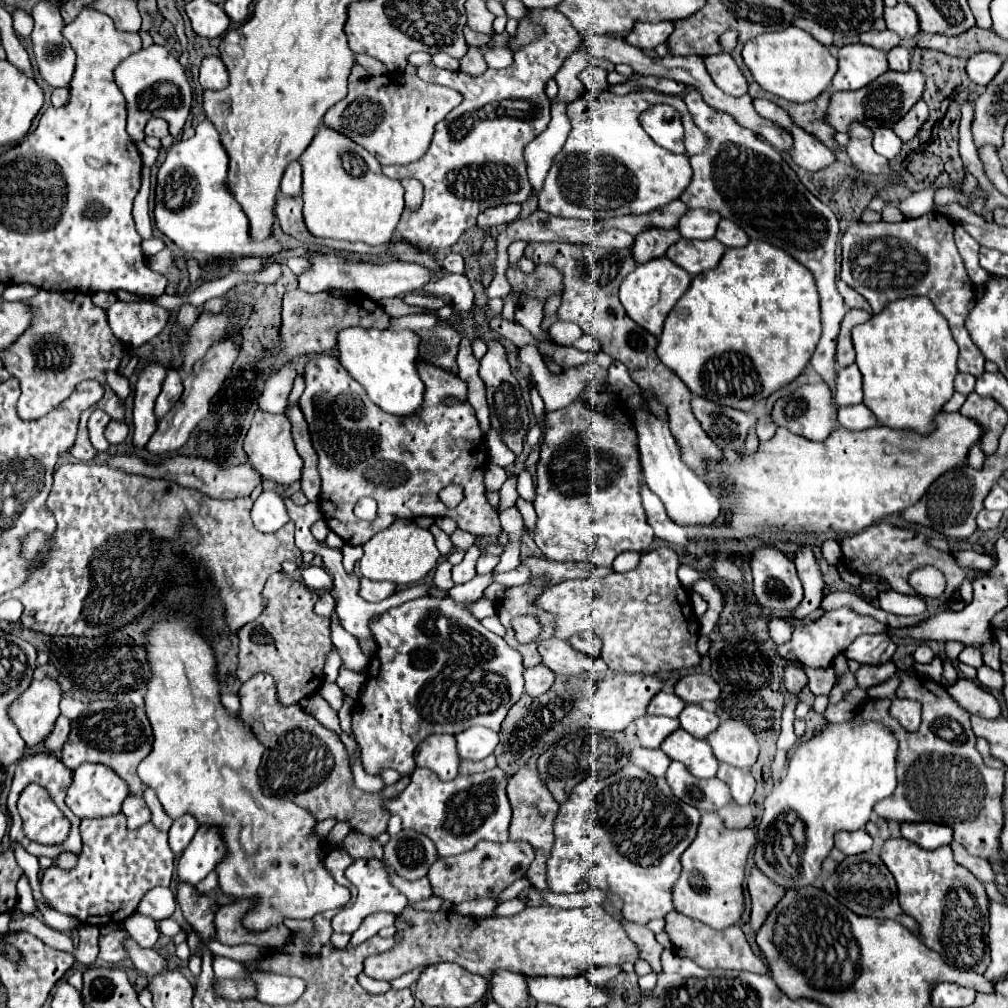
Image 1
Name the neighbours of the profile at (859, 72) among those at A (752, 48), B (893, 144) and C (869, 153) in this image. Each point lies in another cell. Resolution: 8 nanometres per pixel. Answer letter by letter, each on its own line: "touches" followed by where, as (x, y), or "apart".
A: touches (836, 71)
B: apart
C: apart

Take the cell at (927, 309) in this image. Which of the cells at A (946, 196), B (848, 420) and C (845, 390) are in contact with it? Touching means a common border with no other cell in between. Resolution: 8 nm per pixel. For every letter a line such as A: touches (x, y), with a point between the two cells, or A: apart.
A: apart
B: touches (871, 411)
C: touches (861, 380)

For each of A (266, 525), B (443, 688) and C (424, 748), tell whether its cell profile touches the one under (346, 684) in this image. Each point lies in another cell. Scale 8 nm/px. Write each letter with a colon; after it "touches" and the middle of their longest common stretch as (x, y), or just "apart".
A: apart
B: touches (365, 687)
C: apart

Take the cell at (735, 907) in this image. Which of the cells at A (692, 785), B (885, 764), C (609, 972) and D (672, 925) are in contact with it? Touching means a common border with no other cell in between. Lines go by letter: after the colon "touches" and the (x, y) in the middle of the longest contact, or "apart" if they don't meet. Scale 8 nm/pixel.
A: touches (710, 811)
B: touches (755, 837)
C: apart
D: touches (703, 922)

